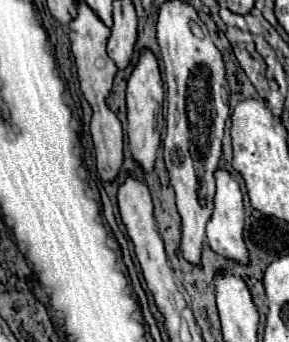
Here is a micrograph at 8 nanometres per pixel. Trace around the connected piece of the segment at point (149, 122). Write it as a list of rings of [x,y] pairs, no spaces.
[[[150,48],[140,50],[140,58],[128,78],[126,84],[126,104],[128,104],[128,138],[130,138],[130,152],[134,160],[148,172],[154,166],[156,150],[160,146],[160,130],[164,128],[162,116],[162,102],[164,102],[164,88],[162,76],[158,70],[156,56]]]

